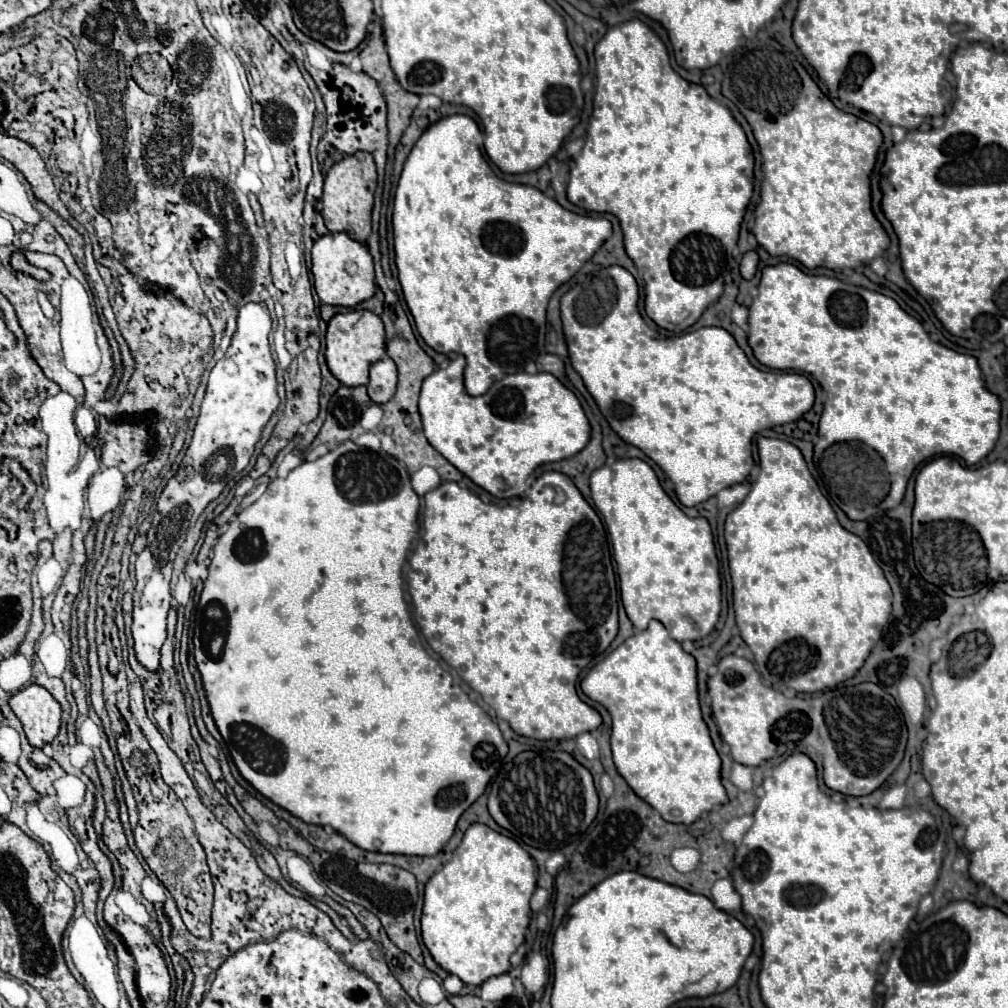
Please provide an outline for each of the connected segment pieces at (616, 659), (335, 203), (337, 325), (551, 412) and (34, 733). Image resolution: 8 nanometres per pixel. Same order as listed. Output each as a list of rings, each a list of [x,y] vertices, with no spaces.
[[[650,621],[644,631],[628,637],[604,661],[594,665],[582,679],[580,687],[612,715],[612,755],[618,773],[628,781],[628,785],[632,785],[634,793],[658,809],[666,821],[690,825],[714,805],[728,803],[720,777],[722,761],[700,711],[696,659],[670,637],[668,629],[660,621]]]
[[[358,151],[350,157],[344,157],[332,169],[328,171],[324,179],[324,195],[322,195],[322,205],[324,205],[324,221],[326,227],[334,231],[344,231],[348,233],[354,241],[366,243],[370,235],[370,215],[374,207],[374,189],[376,189],[376,165],[370,153]]]
[[[352,309],[348,313],[334,315],[332,321],[328,323],[328,333],[326,333],[326,363],[332,371],[332,375],[348,387],[358,387],[368,383],[368,369],[372,361],[366,357],[366,353],[376,353],[376,361],[384,355],[386,351],[386,333],[382,319],[368,311],[368,309]]]
[[[458,355],[454,361],[450,361],[448,367],[436,369],[424,379],[420,393],[424,433],[428,443],[436,451],[440,451],[458,471],[462,471],[468,479],[472,479],[476,485],[480,485],[494,497],[516,497],[523,494],[529,486],[524,482],[538,465],[568,459],[582,451],[590,441],[590,423],[578,397],[568,387],[564,387],[554,375],[546,372],[530,374],[524,370],[518,371],[496,381],[488,393],[472,397],[466,393],[464,387],[465,365],[465,358]]]
[[[28,685],[12,695],[10,707],[22,721],[32,747],[52,743],[62,723],[60,703],[40,685]]]

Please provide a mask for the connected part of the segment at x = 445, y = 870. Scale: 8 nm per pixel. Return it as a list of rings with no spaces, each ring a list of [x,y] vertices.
[[[474,823],[466,829],[462,843],[458,845],[458,849],[454,851],[454,857],[438,871],[430,877],[430,881],[426,883],[426,893],[424,893],[424,909],[422,909],[422,941],[428,947],[430,955],[434,957],[434,961],[446,969],[452,975],[458,975],[466,985],[482,985],[486,979],[502,975],[510,969],[510,955],[524,943],[524,935],[526,935],[526,927],[530,923],[530,897],[536,889],[536,863],[534,859],[512,839],[506,837],[494,829],[490,829],[488,825],[482,823]]]

